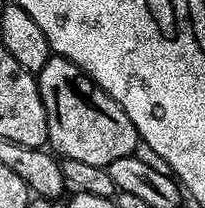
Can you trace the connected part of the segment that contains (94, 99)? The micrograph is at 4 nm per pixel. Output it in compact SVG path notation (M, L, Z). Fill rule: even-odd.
M51 54L44 69L37 71L36 78L46 114L46 137L49 146L62 159L109 168L112 161L134 154L140 142L136 125L132 125L128 113L72 61Z

